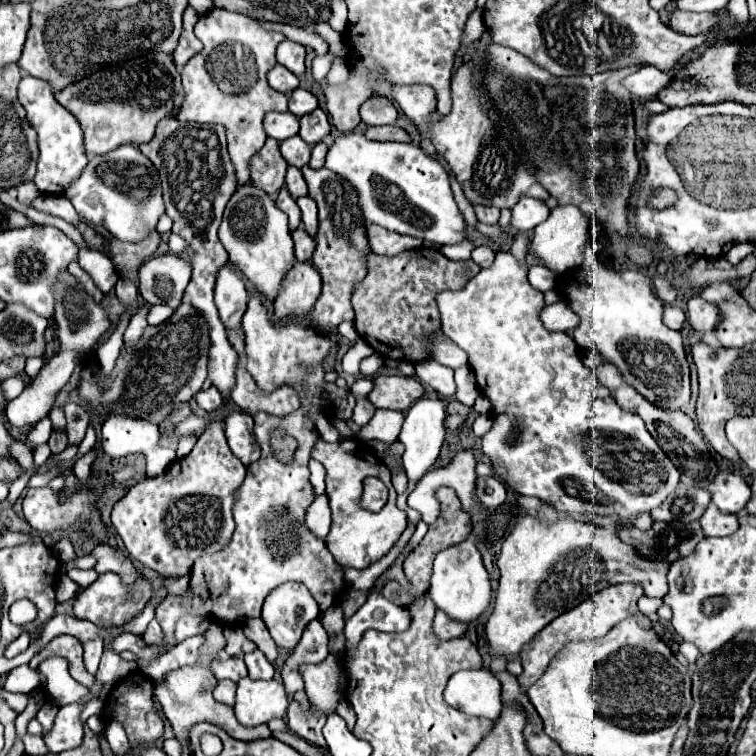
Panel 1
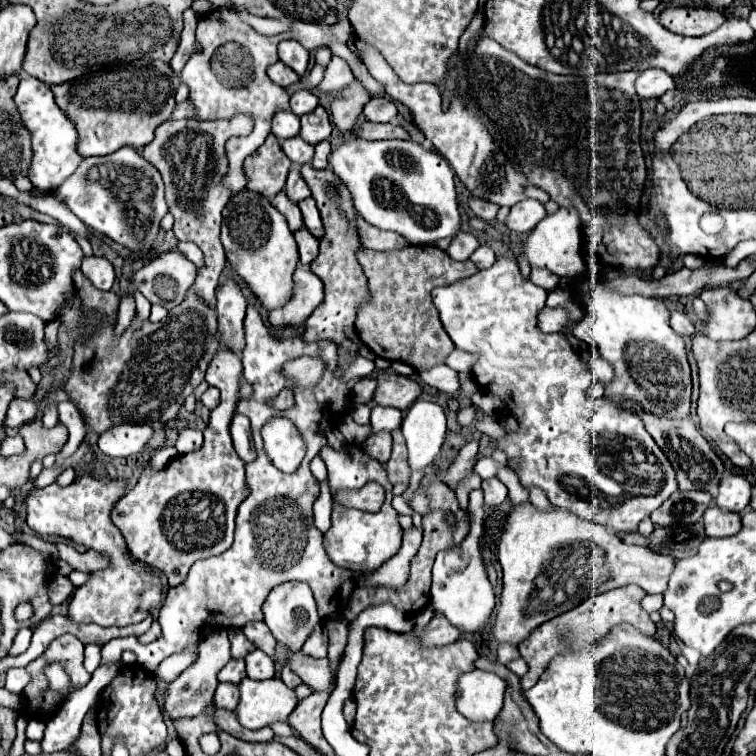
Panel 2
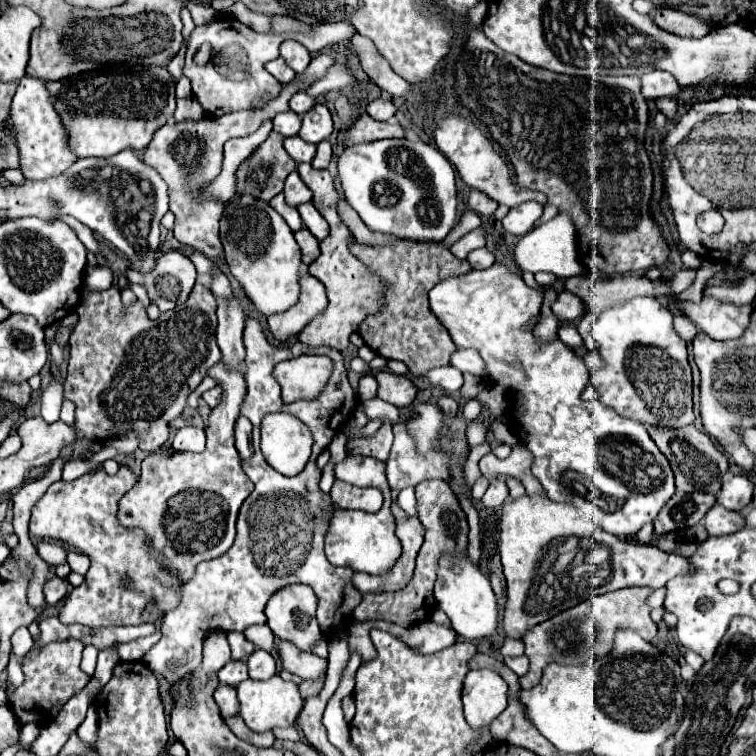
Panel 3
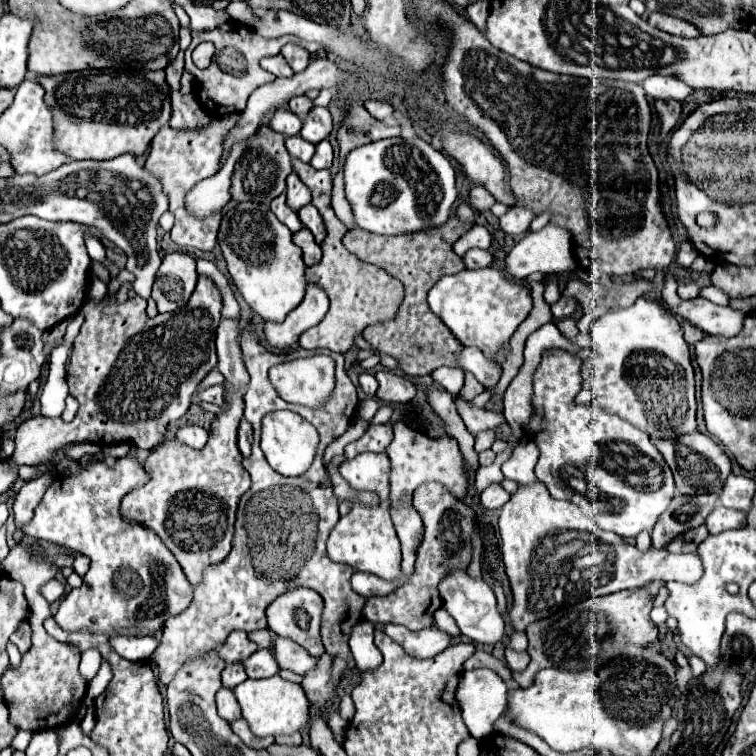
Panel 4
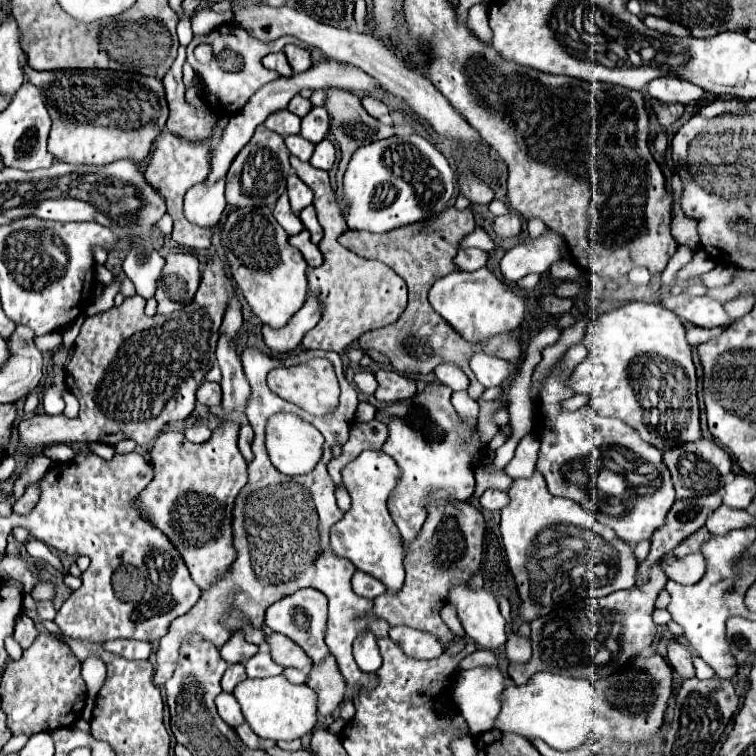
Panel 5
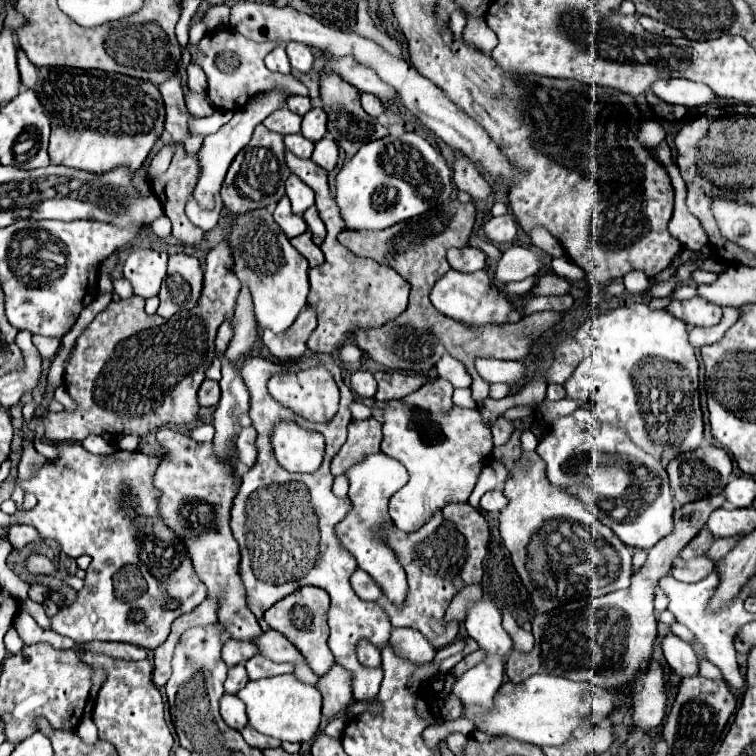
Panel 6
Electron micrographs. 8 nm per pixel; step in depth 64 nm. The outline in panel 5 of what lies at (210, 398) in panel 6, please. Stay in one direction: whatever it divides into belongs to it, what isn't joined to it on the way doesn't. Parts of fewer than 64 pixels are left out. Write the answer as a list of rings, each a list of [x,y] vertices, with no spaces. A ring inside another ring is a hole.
[[[204,382],[204,384],[198,388],[196,396],[198,396],[198,402],[200,402],[200,404],[206,404],[206,406],[220,404],[220,400],[222,400],[222,388],[220,388],[220,384],[216,384],[216,382]]]

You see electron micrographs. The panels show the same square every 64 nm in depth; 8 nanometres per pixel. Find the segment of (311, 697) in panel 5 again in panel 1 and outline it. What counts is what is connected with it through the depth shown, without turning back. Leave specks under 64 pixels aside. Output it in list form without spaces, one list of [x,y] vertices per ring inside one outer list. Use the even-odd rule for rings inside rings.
[[[242,678],[236,688],[234,714],[244,726],[260,726],[272,718],[282,718],[288,708],[284,686],[276,680],[254,682]]]

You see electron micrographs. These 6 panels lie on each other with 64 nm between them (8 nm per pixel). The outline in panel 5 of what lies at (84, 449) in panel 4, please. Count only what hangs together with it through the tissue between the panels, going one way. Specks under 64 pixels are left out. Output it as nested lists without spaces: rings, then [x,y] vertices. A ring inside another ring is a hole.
[[[61,444],[61,448],[44,448],[42,453],[53,462],[63,463],[69,461],[76,454],[76,450],[69,445]]]

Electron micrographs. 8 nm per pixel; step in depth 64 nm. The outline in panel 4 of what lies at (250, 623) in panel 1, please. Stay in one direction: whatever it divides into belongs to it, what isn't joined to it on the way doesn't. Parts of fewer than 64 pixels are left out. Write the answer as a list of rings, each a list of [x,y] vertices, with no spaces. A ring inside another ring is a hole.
[[[268,628],[248,632],[248,638],[250,638],[254,644],[258,644],[258,648],[266,648],[266,650],[272,648],[272,638],[270,638],[270,630],[268,630]]]

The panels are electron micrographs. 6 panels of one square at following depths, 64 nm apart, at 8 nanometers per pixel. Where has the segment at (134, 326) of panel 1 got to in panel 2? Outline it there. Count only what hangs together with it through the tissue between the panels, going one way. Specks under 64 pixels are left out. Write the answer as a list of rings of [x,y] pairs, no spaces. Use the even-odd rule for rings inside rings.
[[[136,294],[134,298],[136,298],[136,316],[140,320],[148,320],[148,316],[150,316],[150,302],[142,294]]]

